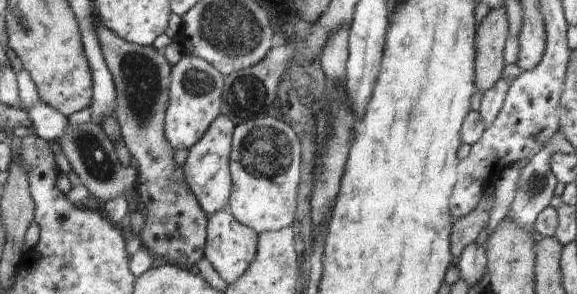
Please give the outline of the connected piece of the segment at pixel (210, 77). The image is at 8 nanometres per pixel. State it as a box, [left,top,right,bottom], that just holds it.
[165,54,223,149]

